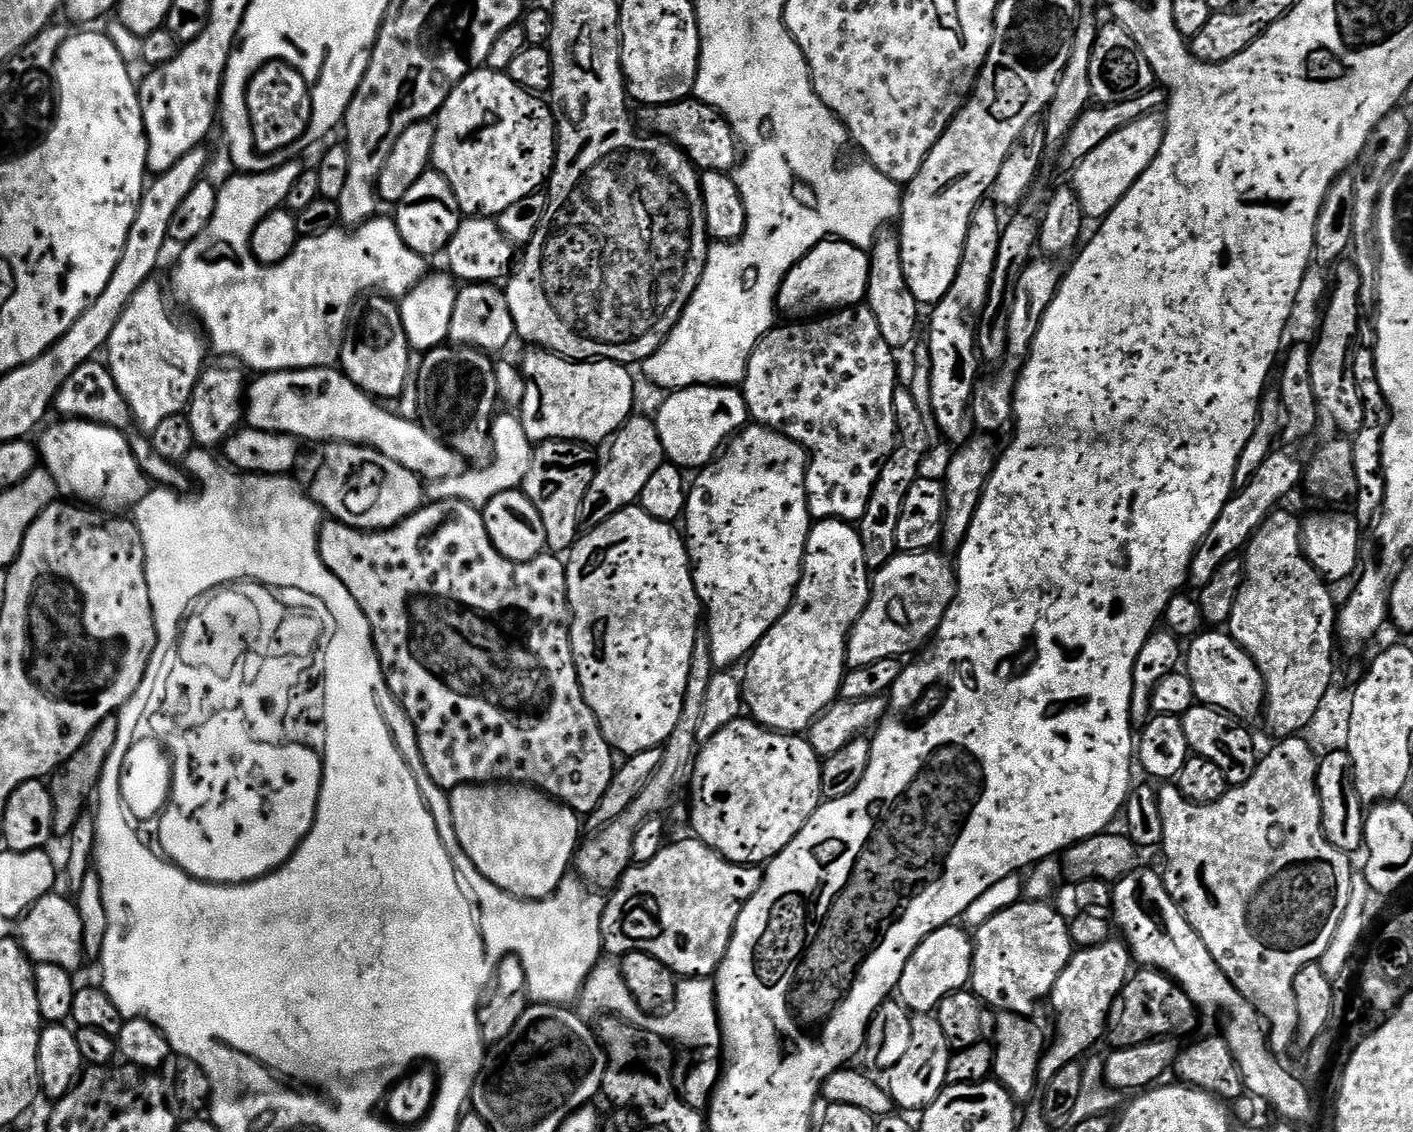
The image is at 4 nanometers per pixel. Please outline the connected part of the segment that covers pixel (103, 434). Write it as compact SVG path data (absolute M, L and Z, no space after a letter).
M64 418L59 422L61 424L49 423L43 429L44 437L41 438L40 444L38 443L38 456L42 467L54 478L59 495L105 514L124 514L127 513L124 512L127 508L128 511L135 509L136 504L142 502L142 498L146 498L150 491L150 481L138 466L137 453L130 440L127 440L129 437L117 428L108 428L105 424L92 424L88 420Z

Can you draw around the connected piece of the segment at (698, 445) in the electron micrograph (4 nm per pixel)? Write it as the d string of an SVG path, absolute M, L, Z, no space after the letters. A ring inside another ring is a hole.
M695 384L693 388L677 388L669 391L668 396L660 404L660 409L654 413L658 438L664 447L665 457L681 470L699 470L712 463L728 441L749 423L748 407L744 401L743 391L736 386L713 386L710 384Z

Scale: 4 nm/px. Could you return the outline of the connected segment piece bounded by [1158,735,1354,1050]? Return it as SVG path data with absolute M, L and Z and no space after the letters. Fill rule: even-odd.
M1299 735L1289 736L1276 742L1276 745L1268 753L1259 757L1256 773L1250 777L1245 784L1229 787L1225 799L1216 804L1195 804L1185 798L1176 787L1175 783L1168 782L1159 789L1160 797L1158 804L1162 809L1162 830L1164 831L1164 860L1168 863L1168 869L1163 869L1164 885L1179 904L1181 910L1186 914L1190 926L1198 930L1202 942L1206 942L1206 950L1214 954L1214 962L1222 966L1226 978L1235 988L1264 1017L1270 1025L1268 1043L1273 1049L1288 1048L1298 1040L1300 1022L1298 1020L1298 1002L1294 998L1294 978L1298 978L1298 970L1302 966L1314 964L1319 961L1320 955L1330 946L1330 938L1334 938L1334 930L1338 930L1338 922L1342 922L1342 914L1346 914L1346 906L1350 906L1350 894L1352 893L1352 878L1354 869L1350 861L1349 853L1338 850L1326 838L1322 826L1322 810L1320 809L1320 795L1316 789L1316 769L1318 757L1312 752L1307 742Z

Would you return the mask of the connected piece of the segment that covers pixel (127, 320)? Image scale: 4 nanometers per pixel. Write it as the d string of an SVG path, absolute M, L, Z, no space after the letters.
M156 278L148 280L134 294L134 298L130 298L126 310L122 310L122 316L118 318L118 324L114 326L114 332L110 334L106 345L106 353L108 352L106 363L114 378L114 386L122 390L122 398L126 398L130 406L133 421L137 425L141 424L145 428L141 429L148 434L156 429L158 422L166 422L166 418L181 415L187 409L194 386L206 367L205 337L195 327L192 329L188 324L180 325L172 317L172 312L168 309L169 297L166 295L165 285L163 288L158 281L159 279Z

